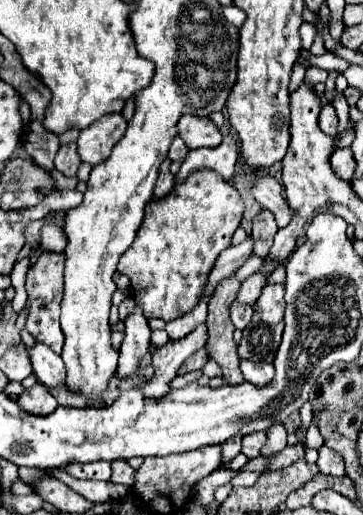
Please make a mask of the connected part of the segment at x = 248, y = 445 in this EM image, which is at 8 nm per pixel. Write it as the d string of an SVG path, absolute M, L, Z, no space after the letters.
M254 432L254 434L248 434L242 438L242 454L246 458L256 458L260 456L260 448L264 446L266 442L266 434L264 432Z

